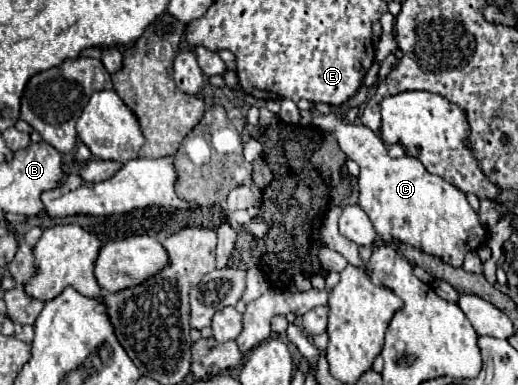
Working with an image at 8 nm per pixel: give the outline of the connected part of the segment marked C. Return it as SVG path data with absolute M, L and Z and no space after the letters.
M338 114L312 116L310 124L332 132L336 136L340 148L344 150L344 154L360 166L360 176L358 176L360 208L368 214L368 218L372 220L378 236L384 242L388 242L388 244L392 244L392 242L406 242L406 244L410 244L414 248L420 248L426 254L442 258L446 264L450 264L454 268L462 266L466 252L478 250L486 242L488 232L482 226L482 222L478 218L478 212L468 204L466 196L456 186L452 186L450 182L442 180L440 176L430 174L422 166L422 162L418 158L410 158L410 156L392 158L388 154L386 144L380 140L380 136L376 136L372 130L366 130L362 124L346 124Z

